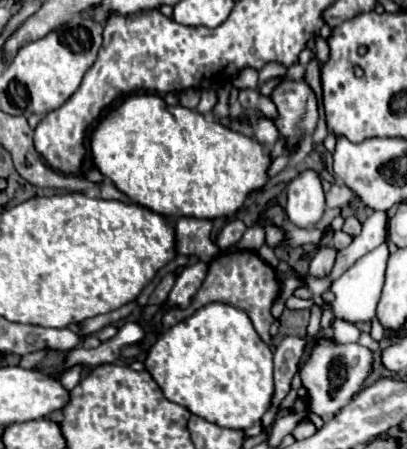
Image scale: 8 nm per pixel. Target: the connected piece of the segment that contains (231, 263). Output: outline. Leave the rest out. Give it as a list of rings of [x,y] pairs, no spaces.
[[[230,250],[226,254],[216,256],[208,264],[208,274],[206,274],[198,294],[194,296],[190,308],[186,308],[186,310],[178,310],[178,308],[168,310],[162,316],[162,326],[170,328],[170,326],[186,320],[190,314],[194,314],[196,310],[200,310],[206,304],[222,302],[222,304],[230,304],[230,306],[236,306],[236,308],[244,310],[248,314],[248,318],[252,320],[252,324],[254,324],[258,336],[262,338],[262,342],[270,344],[272,338],[270,338],[268,330],[270,330],[270,324],[274,322],[274,318],[270,314],[270,308],[278,300],[278,296],[280,296],[280,280],[276,278],[276,270],[270,264],[266,264],[252,250]]]

